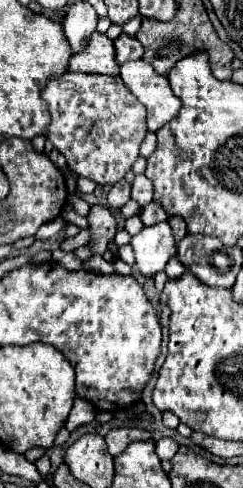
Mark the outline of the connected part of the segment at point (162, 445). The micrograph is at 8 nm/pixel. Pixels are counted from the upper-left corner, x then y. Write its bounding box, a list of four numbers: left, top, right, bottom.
[156,437,178,459]

